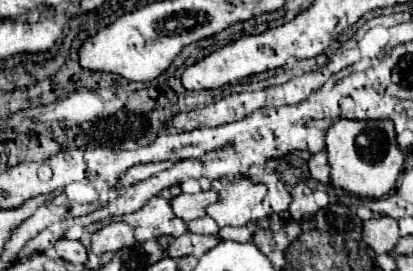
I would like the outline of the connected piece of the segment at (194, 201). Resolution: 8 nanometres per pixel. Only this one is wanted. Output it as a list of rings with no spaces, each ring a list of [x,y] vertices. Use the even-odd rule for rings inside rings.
[[[207,190],[199,194],[179,194],[171,200],[171,206],[175,216],[179,216],[185,222],[191,222],[195,218],[203,218],[207,214],[207,206],[215,204],[215,200],[219,200],[219,192]]]

